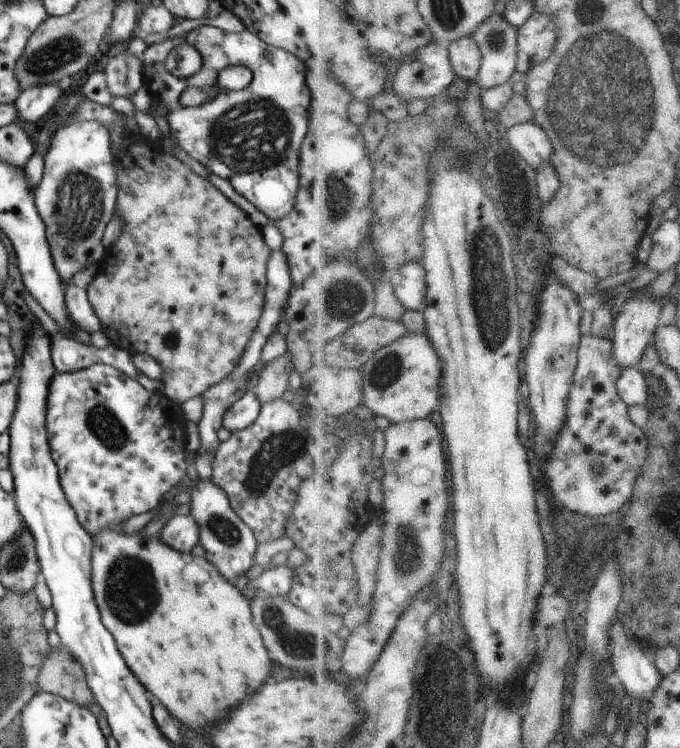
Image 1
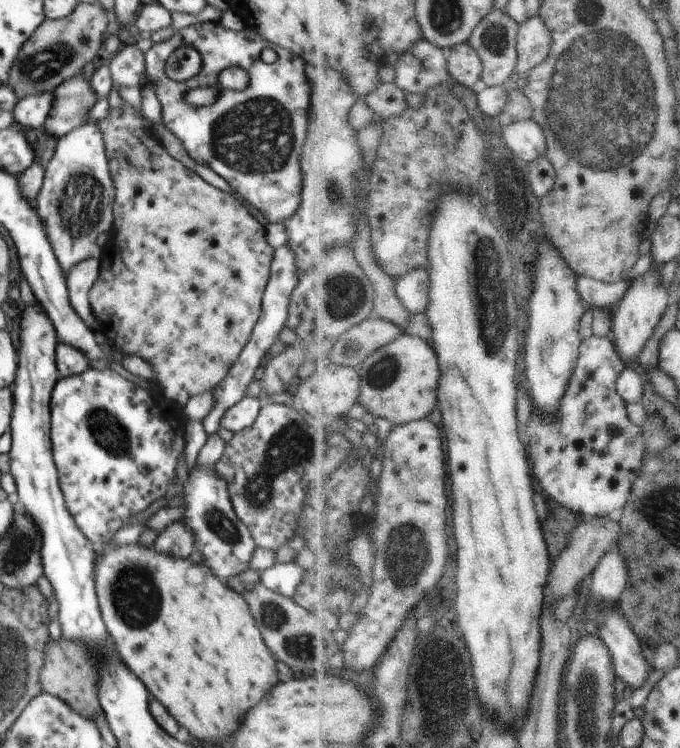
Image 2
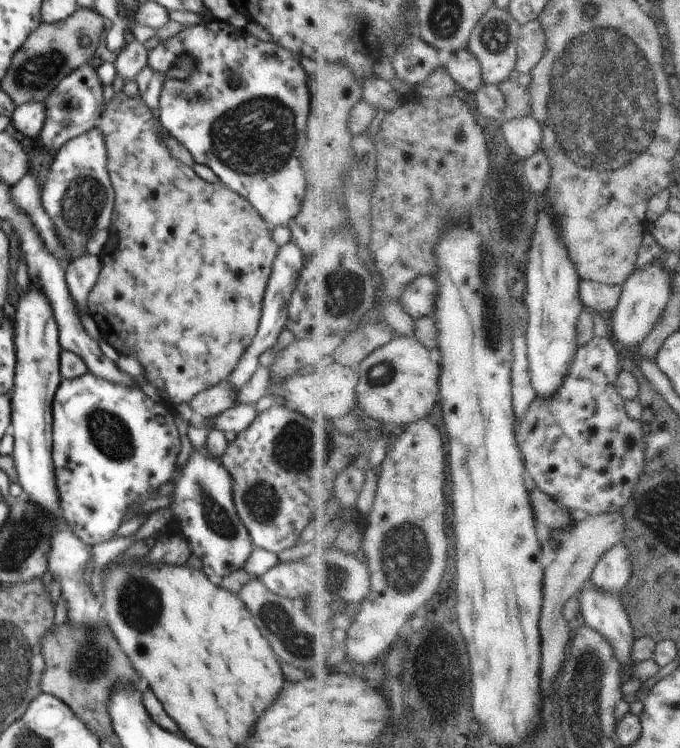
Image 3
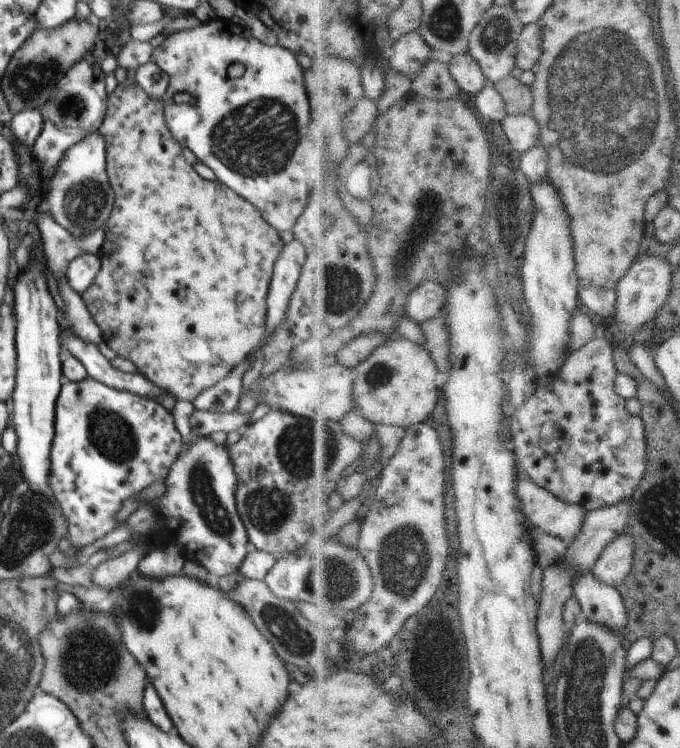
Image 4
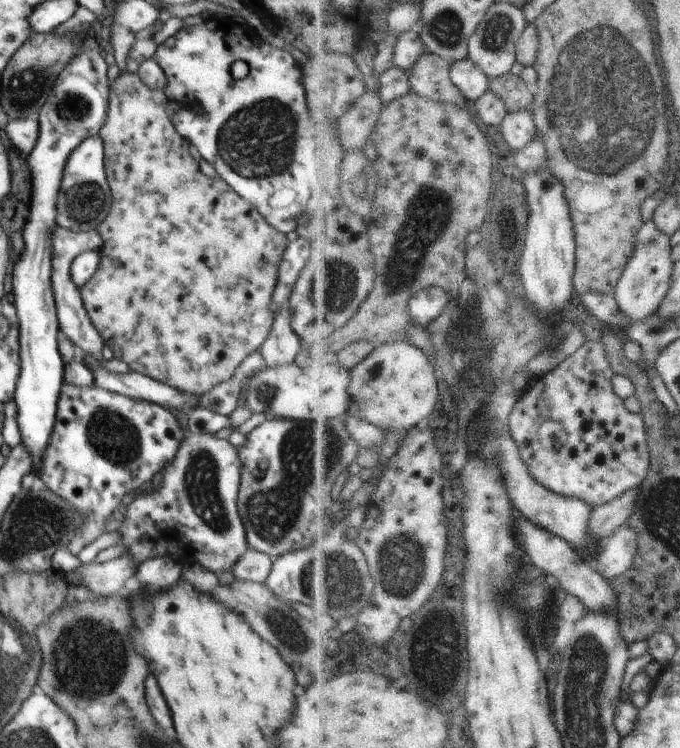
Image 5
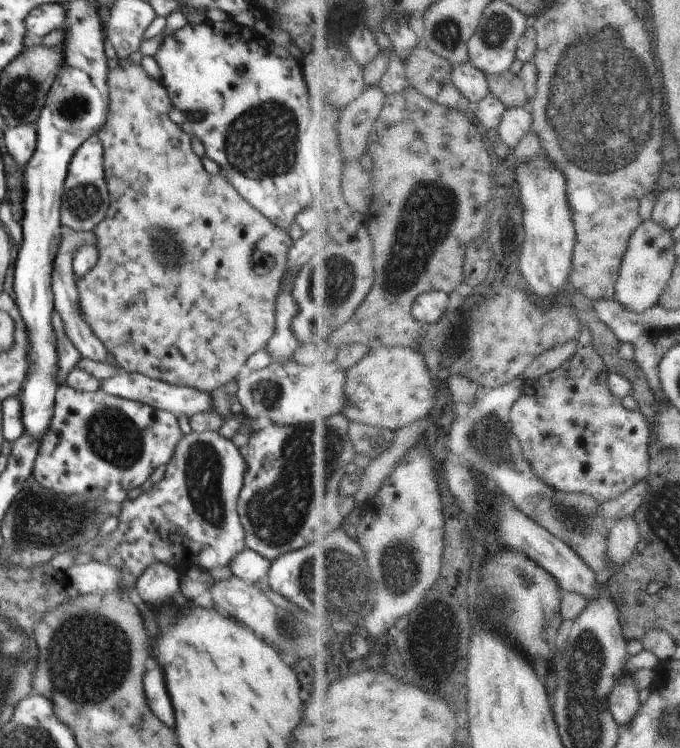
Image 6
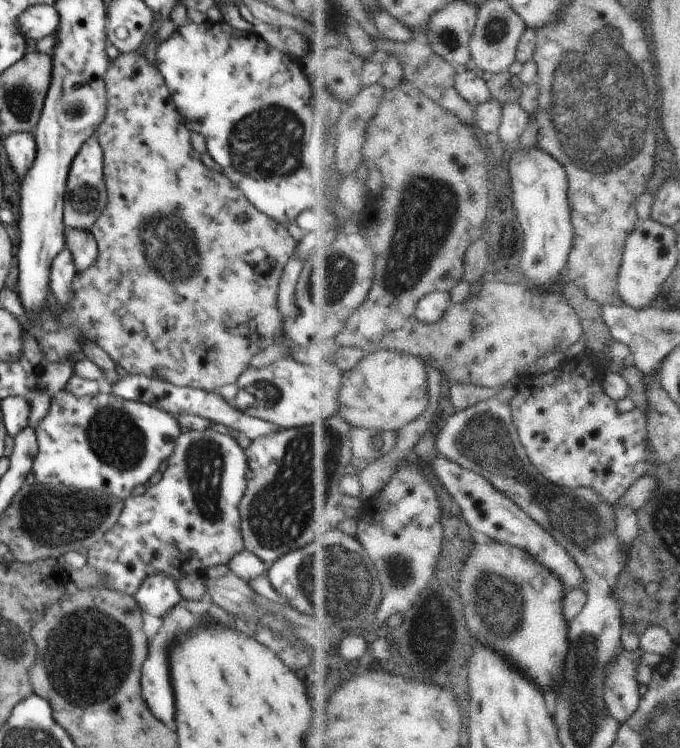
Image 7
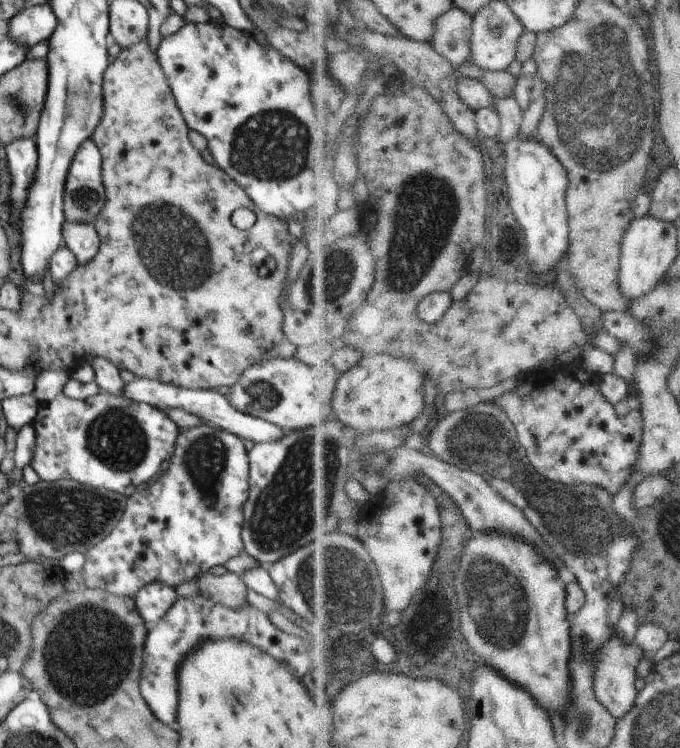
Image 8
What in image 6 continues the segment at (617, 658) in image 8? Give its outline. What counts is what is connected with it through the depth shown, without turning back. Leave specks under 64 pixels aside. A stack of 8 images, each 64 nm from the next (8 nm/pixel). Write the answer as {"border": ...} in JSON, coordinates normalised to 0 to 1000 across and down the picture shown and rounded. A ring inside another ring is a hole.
{"border":[[[919,894],[918,906],[912,906],[909,917],[897,928],[897,948],[918,973],[926,971],[943,952],[941,922],[934,916],[931,898]]]}

